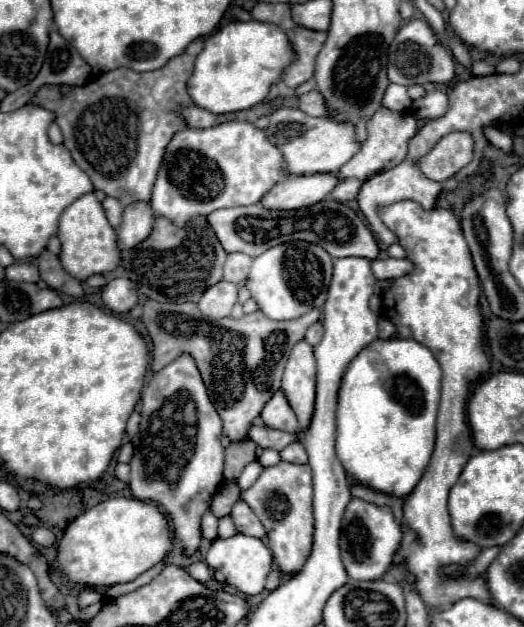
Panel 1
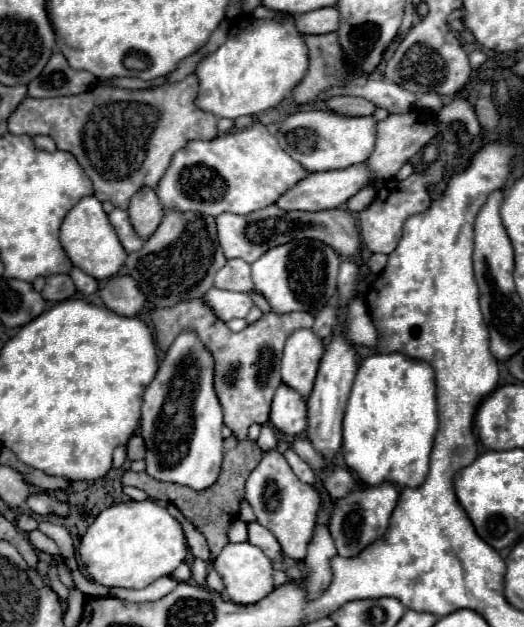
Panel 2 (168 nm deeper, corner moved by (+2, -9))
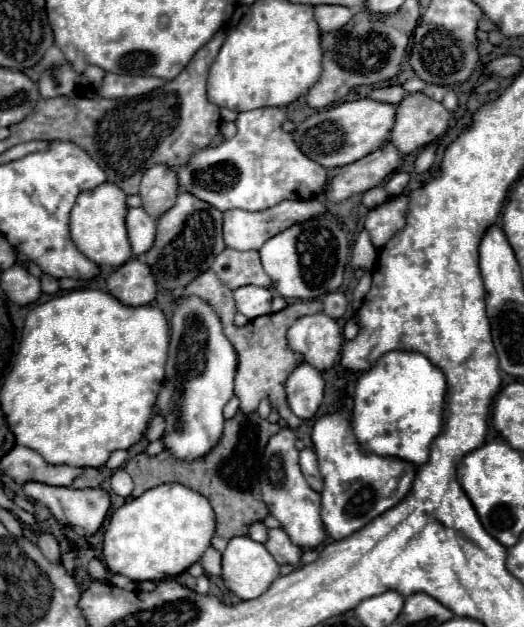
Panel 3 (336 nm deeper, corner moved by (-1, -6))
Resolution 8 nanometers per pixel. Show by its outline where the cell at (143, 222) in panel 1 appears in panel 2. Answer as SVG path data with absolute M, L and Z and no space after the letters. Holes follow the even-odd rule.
M143 186L137 194L133 194L131 204L129 204L129 216L131 216L133 228L137 230L137 234L143 240L149 238L149 234L153 234L153 230L157 230L163 214L165 214L165 210L159 202L155 188Z

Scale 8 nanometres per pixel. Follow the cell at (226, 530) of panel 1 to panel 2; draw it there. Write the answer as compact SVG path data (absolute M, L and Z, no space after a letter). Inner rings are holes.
M235 520L229 528L229 540L231 542L245 542L247 540L247 522Z

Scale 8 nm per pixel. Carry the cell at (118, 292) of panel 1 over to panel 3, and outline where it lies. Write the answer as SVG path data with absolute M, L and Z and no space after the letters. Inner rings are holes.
M130 259L118 267L106 279L106 289L128 307L148 305L156 297L156 281L150 269L138 259Z

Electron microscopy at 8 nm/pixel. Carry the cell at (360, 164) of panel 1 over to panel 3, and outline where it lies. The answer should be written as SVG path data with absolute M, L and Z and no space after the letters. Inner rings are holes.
M414 93L398 105L388 143L402 155L410 155L438 139L448 129L448 119L450 113L442 103L422 93Z

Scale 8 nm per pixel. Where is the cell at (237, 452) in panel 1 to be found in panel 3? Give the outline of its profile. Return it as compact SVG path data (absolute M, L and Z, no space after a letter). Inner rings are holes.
M236 413L224 425L224 435L218 445L198 461L178 461L172 459L166 451L158 453L156 457L148 457L146 453L136 455L132 461L126 463L126 473L134 479L132 497L140 497L144 491L164 485L164 483L180 483L192 487L192 491L204 495L214 513L216 513L216 533L212 537L212 547L224 551L228 541L238 535L248 533L248 525L254 521L262 521L268 515L268 509L260 495L258 483L258 467L264 453L266 443L272 435L280 431L278 423L268 423L258 417L258 413Z

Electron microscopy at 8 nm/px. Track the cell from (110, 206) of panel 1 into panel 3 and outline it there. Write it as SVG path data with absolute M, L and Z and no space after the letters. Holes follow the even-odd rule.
M142 207L128 209L126 227L128 227L128 239L130 239L134 255L138 257L138 255L146 253L154 243L156 219L150 217Z

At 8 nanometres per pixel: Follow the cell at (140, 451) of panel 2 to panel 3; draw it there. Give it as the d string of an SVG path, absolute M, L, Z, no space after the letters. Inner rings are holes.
M156 415L156 417L150 421L150 425L148 425L146 439L152 443L152 441L160 439L160 437L162 437L162 433L164 433L164 419L162 419L160 415Z

